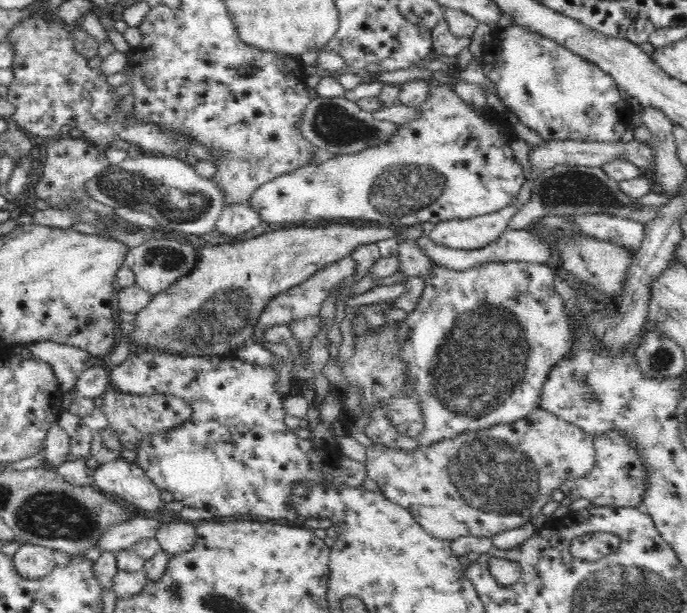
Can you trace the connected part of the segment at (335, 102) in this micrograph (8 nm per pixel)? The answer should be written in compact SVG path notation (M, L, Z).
M345 97L312 99L305 111L303 122L299 125L303 136L314 144L322 154L348 154L358 152L366 147L386 144L398 126L382 122L372 117L372 113L362 110L354 101Z

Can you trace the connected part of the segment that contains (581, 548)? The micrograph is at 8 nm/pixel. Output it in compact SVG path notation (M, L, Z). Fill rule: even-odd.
M588 532L570 541L571 554L582 560L598 560L619 546L620 538L612 532Z

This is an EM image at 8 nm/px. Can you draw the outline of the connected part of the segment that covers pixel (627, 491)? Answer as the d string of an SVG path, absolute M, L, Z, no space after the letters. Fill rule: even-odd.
M610 429L592 437L595 459L593 467L585 474L562 481L558 496L569 502L586 498L597 507L630 507L646 513L644 496L650 488L650 470L638 443L630 440L622 429Z

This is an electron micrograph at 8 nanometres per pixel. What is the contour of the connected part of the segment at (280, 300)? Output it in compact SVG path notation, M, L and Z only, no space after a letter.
M351 254L337 260L336 262L327 264L324 268L317 270L308 280L302 284L293 286L278 294L268 303L265 310L261 312L256 331L266 330L272 326L289 324L292 320L304 320L305 318L316 316L321 308L322 302L329 296L329 293L338 285L339 282L349 280L356 272L356 260Z

